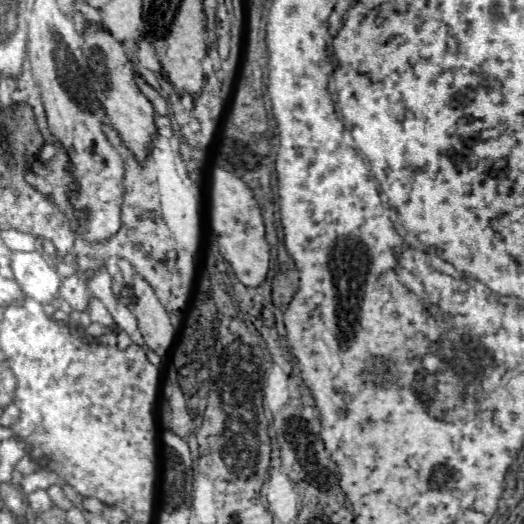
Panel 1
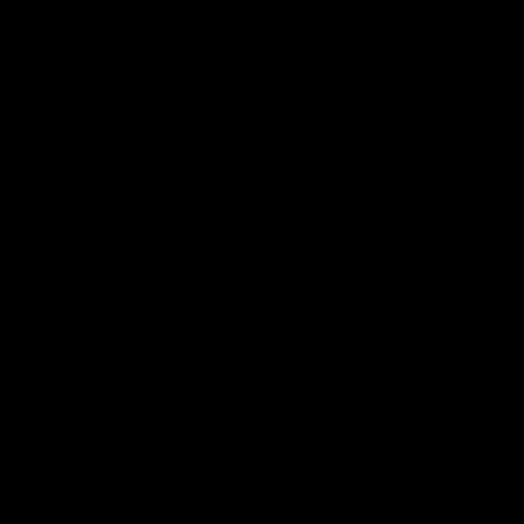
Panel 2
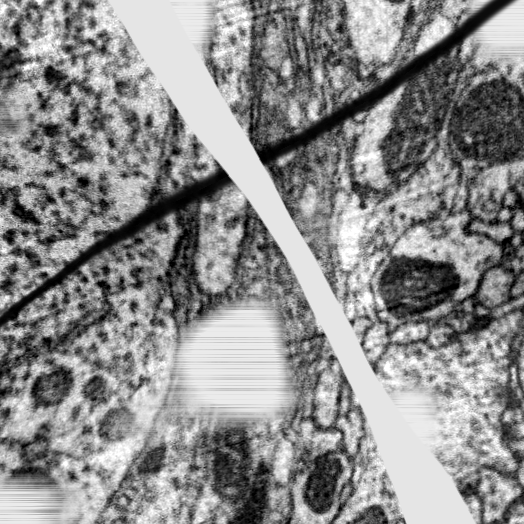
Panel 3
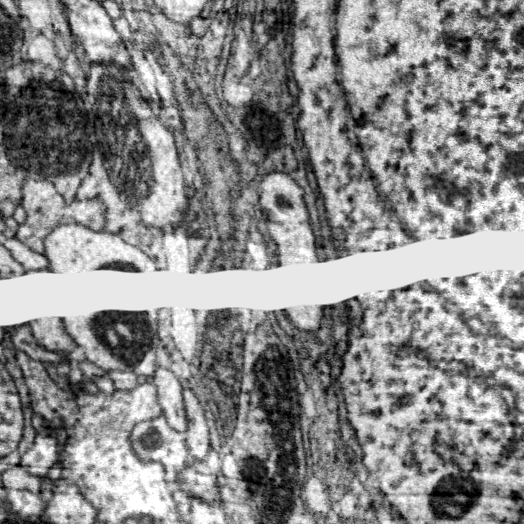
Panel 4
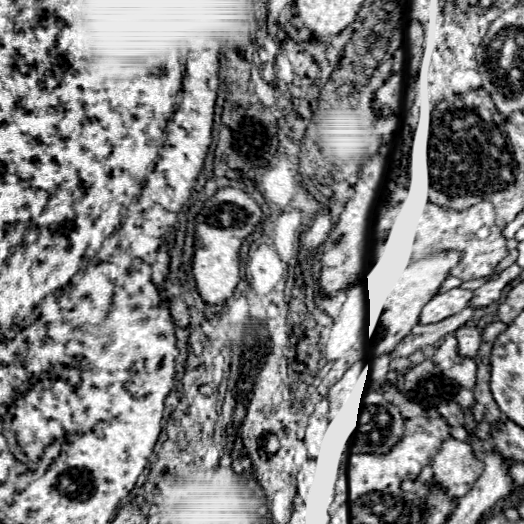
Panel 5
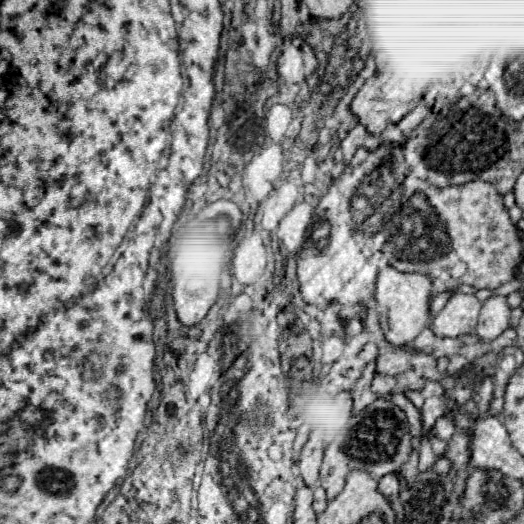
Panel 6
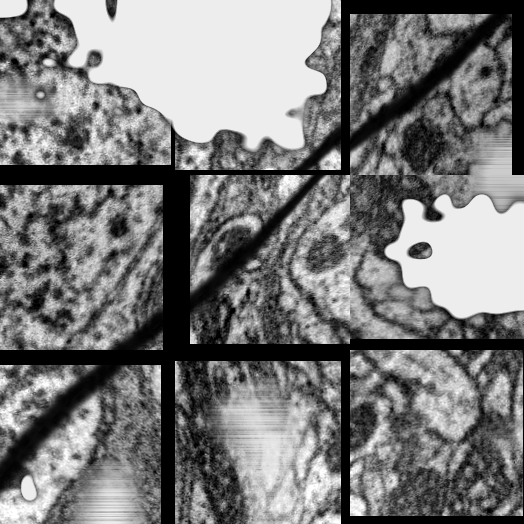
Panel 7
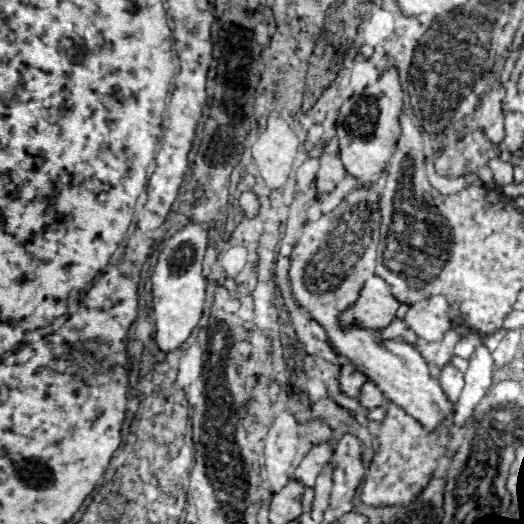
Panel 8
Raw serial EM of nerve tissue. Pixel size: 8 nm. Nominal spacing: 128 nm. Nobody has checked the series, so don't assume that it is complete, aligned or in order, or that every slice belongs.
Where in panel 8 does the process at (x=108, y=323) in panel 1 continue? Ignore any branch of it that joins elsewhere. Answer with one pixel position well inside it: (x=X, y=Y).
(x=370, y=397)

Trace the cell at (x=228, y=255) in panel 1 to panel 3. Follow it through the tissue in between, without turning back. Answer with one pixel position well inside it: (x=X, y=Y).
(x=222, y=222)

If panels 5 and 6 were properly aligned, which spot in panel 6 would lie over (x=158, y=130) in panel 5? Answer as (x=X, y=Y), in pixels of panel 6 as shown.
(x=162, y=136)

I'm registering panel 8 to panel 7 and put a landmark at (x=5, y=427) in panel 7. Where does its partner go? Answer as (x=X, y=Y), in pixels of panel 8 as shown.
(x=1, y=385)

